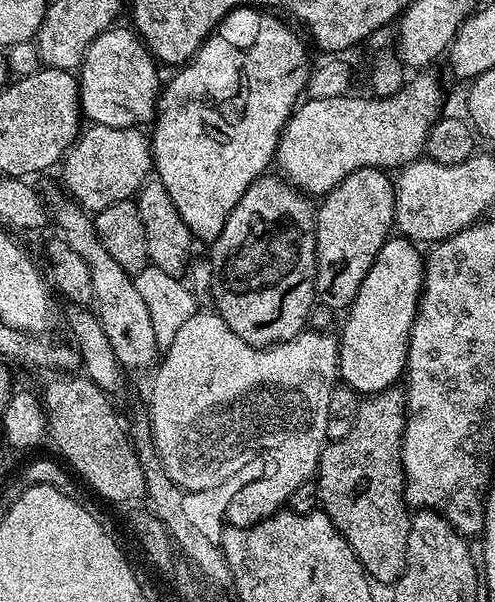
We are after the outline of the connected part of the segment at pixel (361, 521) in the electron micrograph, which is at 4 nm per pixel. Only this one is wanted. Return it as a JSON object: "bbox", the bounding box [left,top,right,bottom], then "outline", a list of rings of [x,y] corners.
{"bbox":[316,385,411,586],"outline":[[[395,385],[379,395],[363,398],[358,405],[357,420],[348,437],[329,442],[321,453],[316,472],[318,501],[356,553],[373,582],[391,586],[403,575],[407,565],[407,537],[411,514],[406,502],[406,479],[402,465],[402,430],[406,424],[406,397],[401,386]]]}

